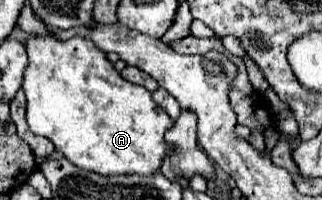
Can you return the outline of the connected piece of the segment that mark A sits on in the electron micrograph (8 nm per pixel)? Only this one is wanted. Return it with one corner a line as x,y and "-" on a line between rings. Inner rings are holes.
51,35
47,37
29,37
27,41
27,53
29,53
29,65
25,69
25,81
23,81
23,89
25,89
25,95
27,95
27,123
29,123
29,129
37,135
43,135
47,137
53,145
55,145
55,151
63,153
63,157
73,163
75,167
83,169
83,171
93,171
93,173
99,173
99,175
141,175
141,177
153,177
155,173
161,171
161,165
165,161
165,155
167,151
173,151
173,145
171,143
165,143
165,131
173,127
173,119
165,113
163,107
159,107
153,99
151,99
151,93
141,87
141,85
135,85
135,83
129,83
125,81
117,69
113,67
113,63
105,57
105,53
101,49
97,49
97,45
89,43
89,39
81,39
81,37
73,37
69,39
69,43
61,43
57,39
53,39

